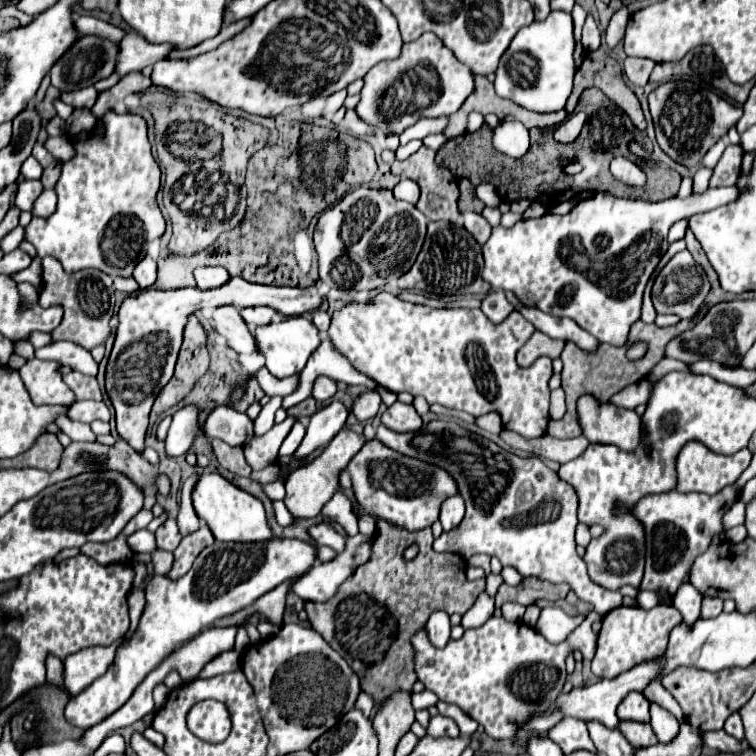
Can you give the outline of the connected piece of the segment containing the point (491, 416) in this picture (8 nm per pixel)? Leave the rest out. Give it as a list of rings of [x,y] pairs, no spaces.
[[[488,412],[480,418],[476,418],[476,424],[488,432],[494,432],[494,434],[500,434],[502,432],[502,418],[498,412]]]

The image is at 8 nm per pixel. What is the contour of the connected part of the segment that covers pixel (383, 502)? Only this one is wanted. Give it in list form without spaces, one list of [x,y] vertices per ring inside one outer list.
[[[376,438],[362,446],[346,470],[352,476],[356,500],[370,516],[380,516],[410,532],[432,526],[438,520],[440,504],[456,494],[454,480],[442,468],[398,454]]]

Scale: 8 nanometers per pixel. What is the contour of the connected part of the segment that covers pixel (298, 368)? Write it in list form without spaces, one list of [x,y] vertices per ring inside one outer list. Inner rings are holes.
[[[304,316],[286,318],[282,322],[272,322],[264,328],[254,328],[254,336],[256,336],[256,342],[260,344],[260,352],[266,356],[266,368],[278,378],[300,374],[304,370],[308,358],[320,346],[318,330]]]

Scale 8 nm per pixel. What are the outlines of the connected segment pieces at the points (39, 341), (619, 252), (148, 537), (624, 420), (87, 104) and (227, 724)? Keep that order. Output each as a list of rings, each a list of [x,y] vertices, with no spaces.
[[[32,332],[32,334],[26,338],[26,342],[30,342],[34,348],[42,348],[42,346],[50,344],[52,338],[50,338],[50,334],[46,334],[46,332]]]
[[[736,186],[708,188],[700,196],[690,194],[684,200],[668,198],[664,202],[624,200],[612,194],[596,194],[592,198],[580,200],[566,216],[544,214],[540,218],[520,220],[512,228],[494,228],[490,240],[482,248],[486,262],[482,276],[492,288],[514,292],[524,306],[536,306],[538,310],[554,316],[568,316],[584,330],[590,330],[600,342],[624,346],[628,342],[630,326],[640,320],[644,288],[670,246],[666,240],[670,226],[692,214],[728,204],[736,196]]]
[[[138,530],[138,532],[130,534],[126,540],[128,540],[128,546],[132,548],[132,552],[152,552],[152,550],[156,550],[154,534],[150,534],[148,530]]]
[[[588,394],[578,400],[578,424],[590,442],[614,444],[622,450],[634,450],[640,444],[638,414],[634,410],[600,402]]]
[[[90,86],[90,88],[84,88],[84,90],[76,90],[76,92],[62,92],[62,100],[74,108],[92,108],[94,102],[96,102],[96,88]]]
[[[202,700],[188,714],[188,728],[198,738],[211,742],[224,741],[231,730],[231,719],[226,706],[216,700]]]

